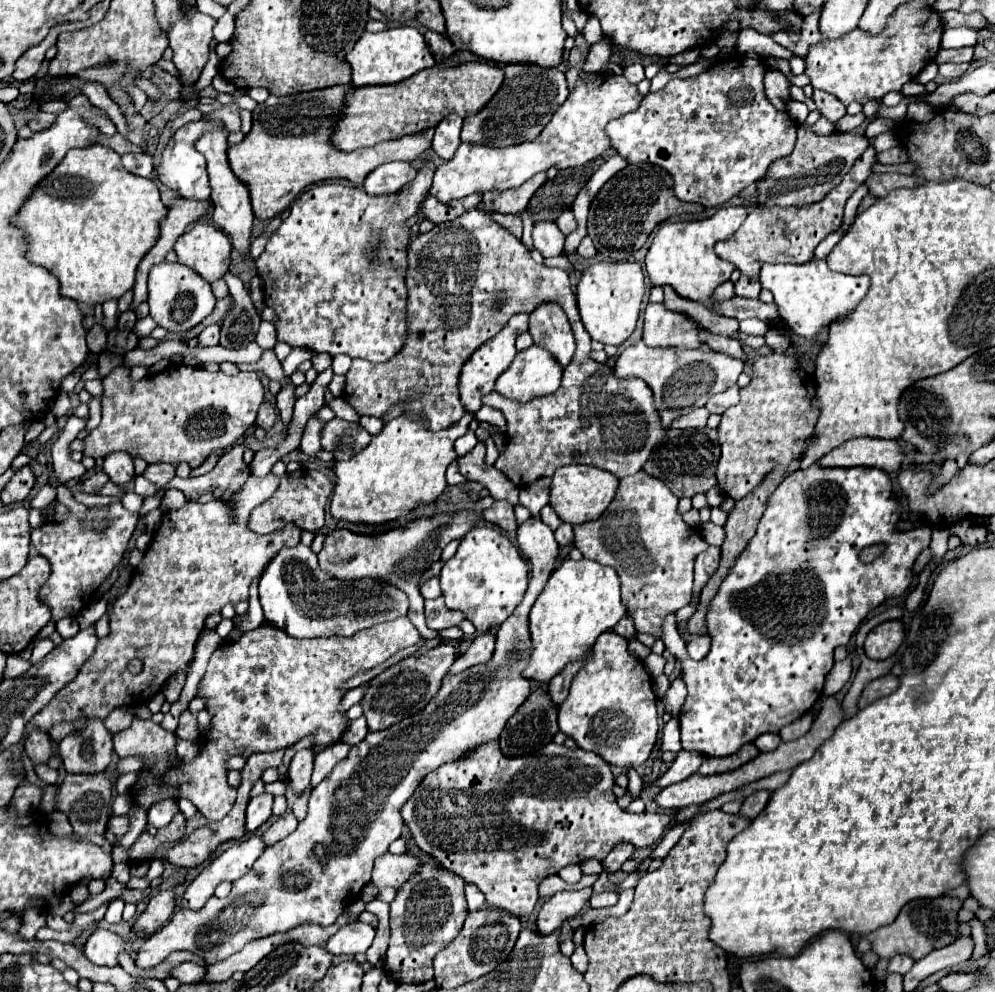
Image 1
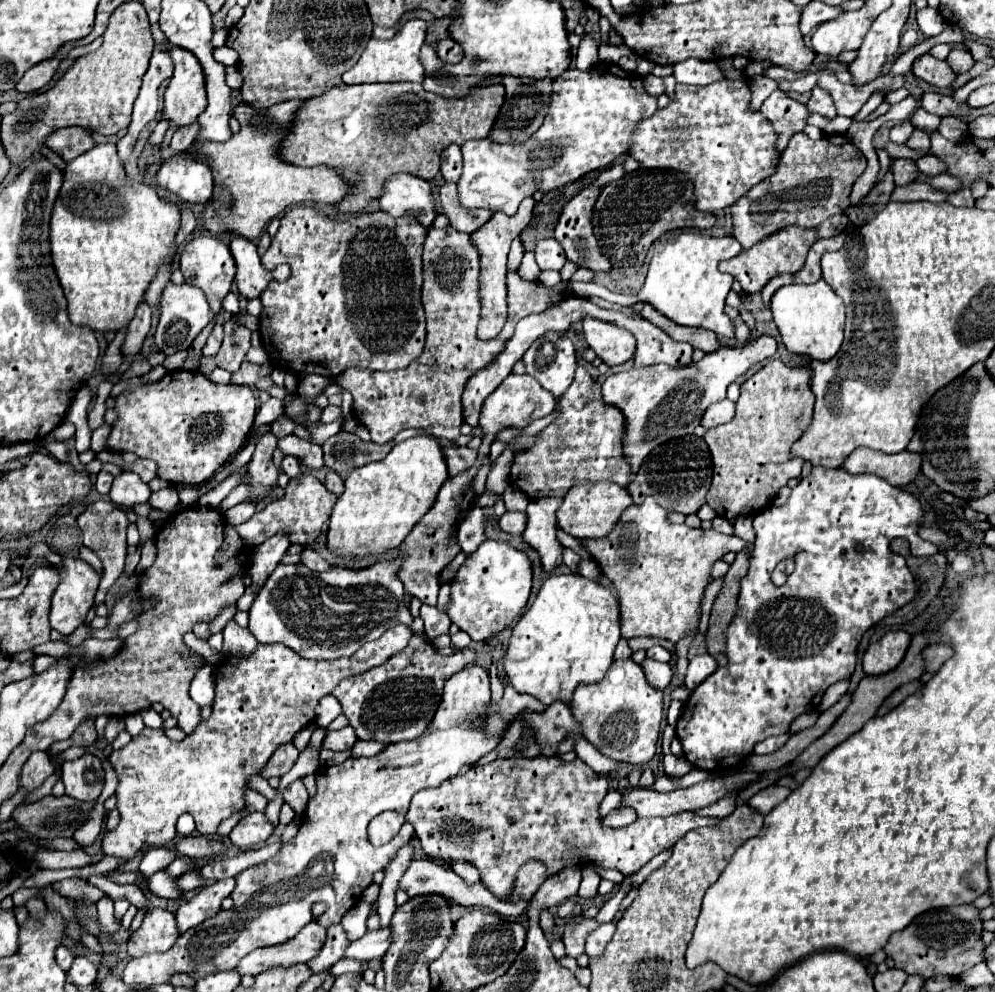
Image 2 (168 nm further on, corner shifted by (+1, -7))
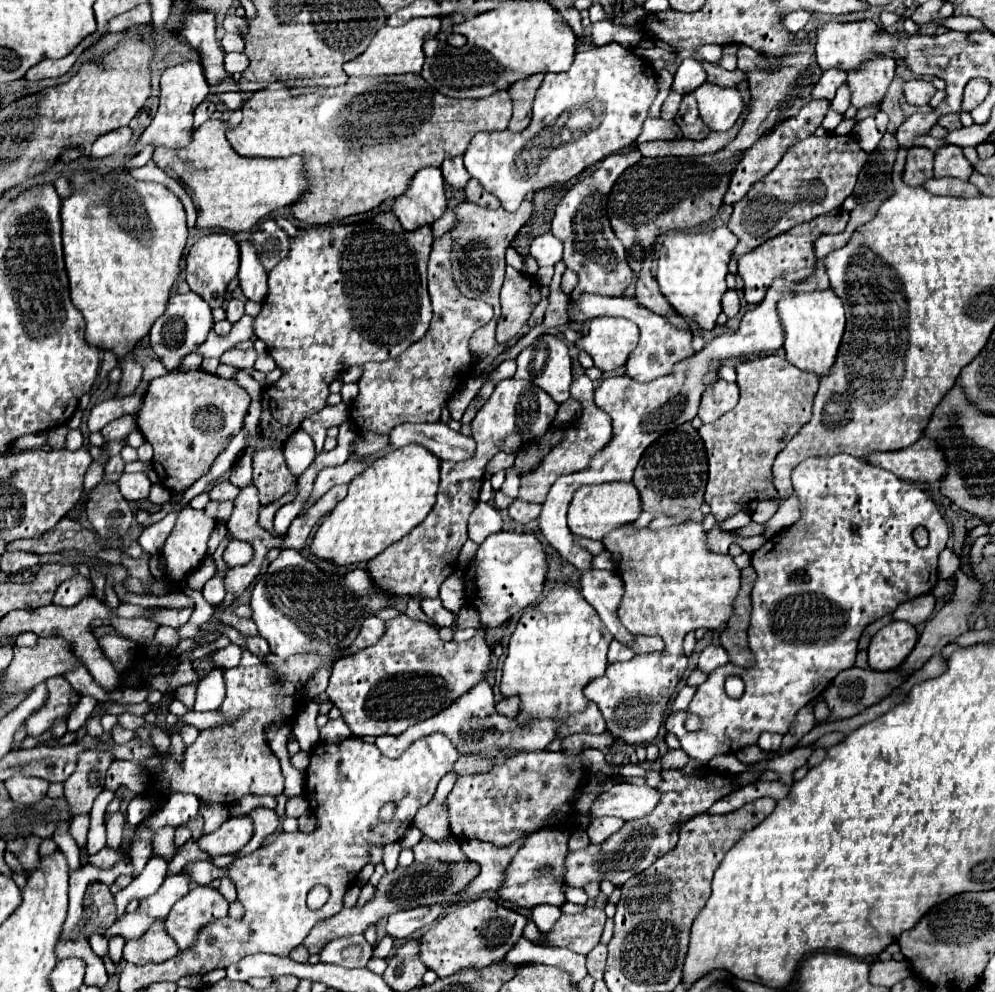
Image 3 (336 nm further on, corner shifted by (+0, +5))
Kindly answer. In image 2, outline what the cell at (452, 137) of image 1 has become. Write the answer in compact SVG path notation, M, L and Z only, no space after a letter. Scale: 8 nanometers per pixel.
M449 145L443 151L443 155L441 155L441 173L443 173L443 179L457 183L459 177L461 177L461 167L463 167L461 149L457 145Z

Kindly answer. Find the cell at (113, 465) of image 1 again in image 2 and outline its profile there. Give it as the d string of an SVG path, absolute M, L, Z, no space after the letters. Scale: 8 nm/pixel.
M121 473L119 477L115 477L113 487L109 491L109 499L125 509L131 509L133 505L139 503L147 503L149 495L151 495L149 485L143 483L135 473Z

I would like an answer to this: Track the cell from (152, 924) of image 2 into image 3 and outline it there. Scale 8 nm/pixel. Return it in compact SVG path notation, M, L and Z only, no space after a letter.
M156 919L140 939L128 941L124 945L124 959L136 965L144 965L148 961L166 961L176 953L178 945L166 933L164 919Z

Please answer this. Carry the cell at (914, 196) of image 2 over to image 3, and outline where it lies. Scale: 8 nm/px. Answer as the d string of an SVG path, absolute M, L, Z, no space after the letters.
M932 177L922 185L926 191L934 195L954 195L954 197L976 197L978 189L968 181L960 181L956 177Z

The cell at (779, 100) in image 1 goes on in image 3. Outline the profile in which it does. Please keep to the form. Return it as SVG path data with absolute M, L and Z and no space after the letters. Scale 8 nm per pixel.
M812 99L812 101L808 101L808 103L804 105L804 109L800 109L800 113L798 113L796 117L784 119L782 123L778 123L776 127L772 127L768 133L764 133L764 135L760 137L760 141L756 141L756 143L746 151L746 157L742 159L742 163L738 165L736 173L734 173L732 179L730 179L730 187L728 187L726 195L724 195L724 201L726 201L728 205L734 205L736 201L740 201L740 199L744 197L744 193L748 193L748 189L750 189L752 183L760 181L766 173L770 173L770 171L776 167L776 163L780 161L780 157L784 155L784 151L786 151L790 145L794 145L794 143L806 139L808 135L812 135L812 133L816 131L816 127L818 127L818 125L822 123L822 119L824 119L828 107L830 107L828 101L824 101L824 99Z

